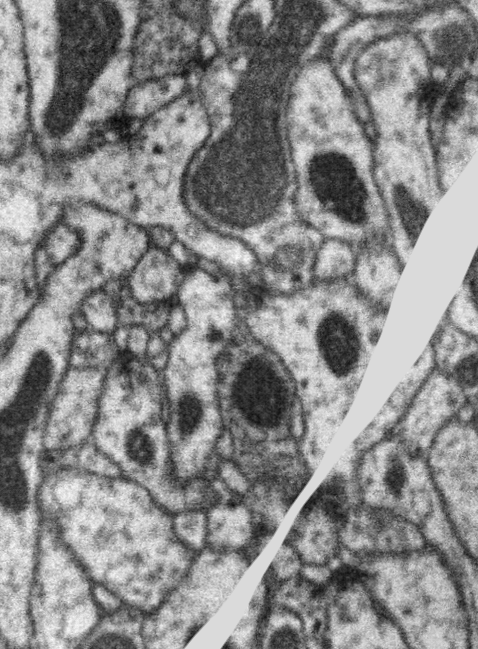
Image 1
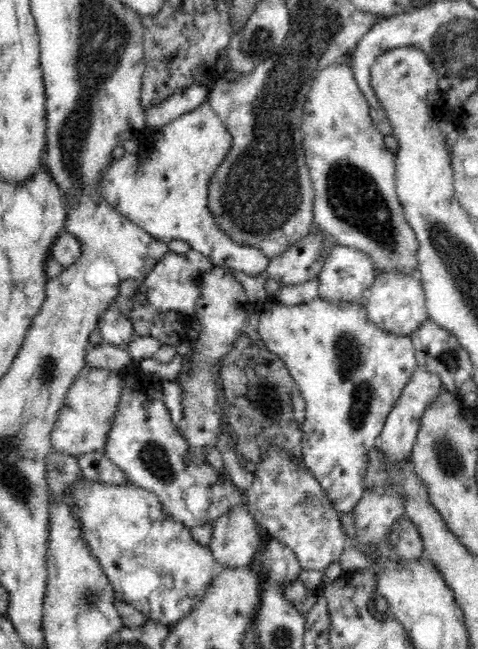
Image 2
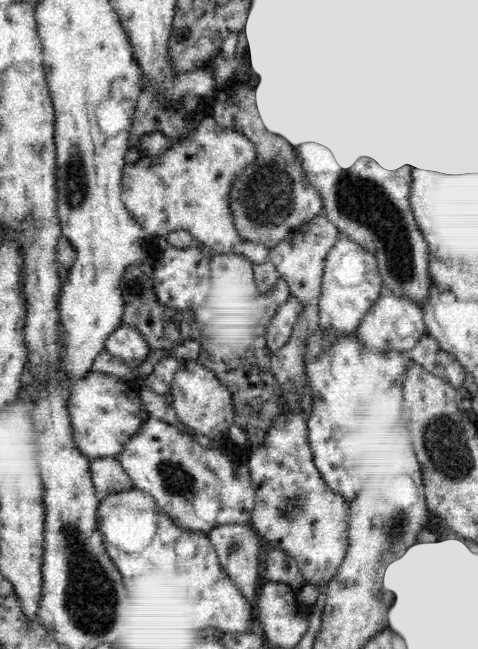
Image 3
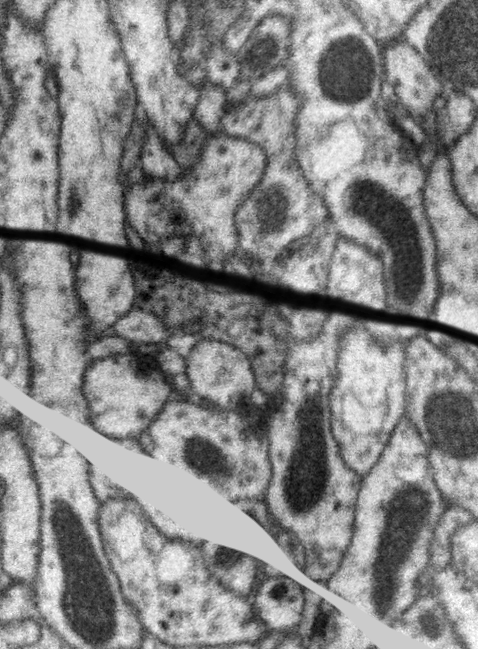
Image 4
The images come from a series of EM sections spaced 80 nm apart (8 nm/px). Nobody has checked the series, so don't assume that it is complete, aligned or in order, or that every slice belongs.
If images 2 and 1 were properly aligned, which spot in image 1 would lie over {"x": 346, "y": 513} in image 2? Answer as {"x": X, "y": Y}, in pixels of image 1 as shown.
{"x": 351, "y": 517}

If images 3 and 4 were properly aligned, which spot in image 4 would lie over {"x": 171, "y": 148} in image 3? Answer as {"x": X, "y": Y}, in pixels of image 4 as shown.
{"x": 168, "y": 162}

